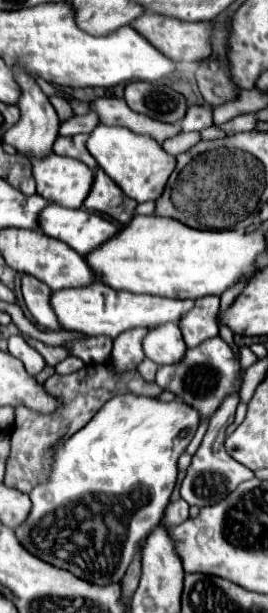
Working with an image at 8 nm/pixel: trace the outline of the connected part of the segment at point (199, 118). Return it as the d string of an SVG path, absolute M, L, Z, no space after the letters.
M189 107L181 121L181 131L201 131L211 125L213 125L213 119L211 119L209 107Z

